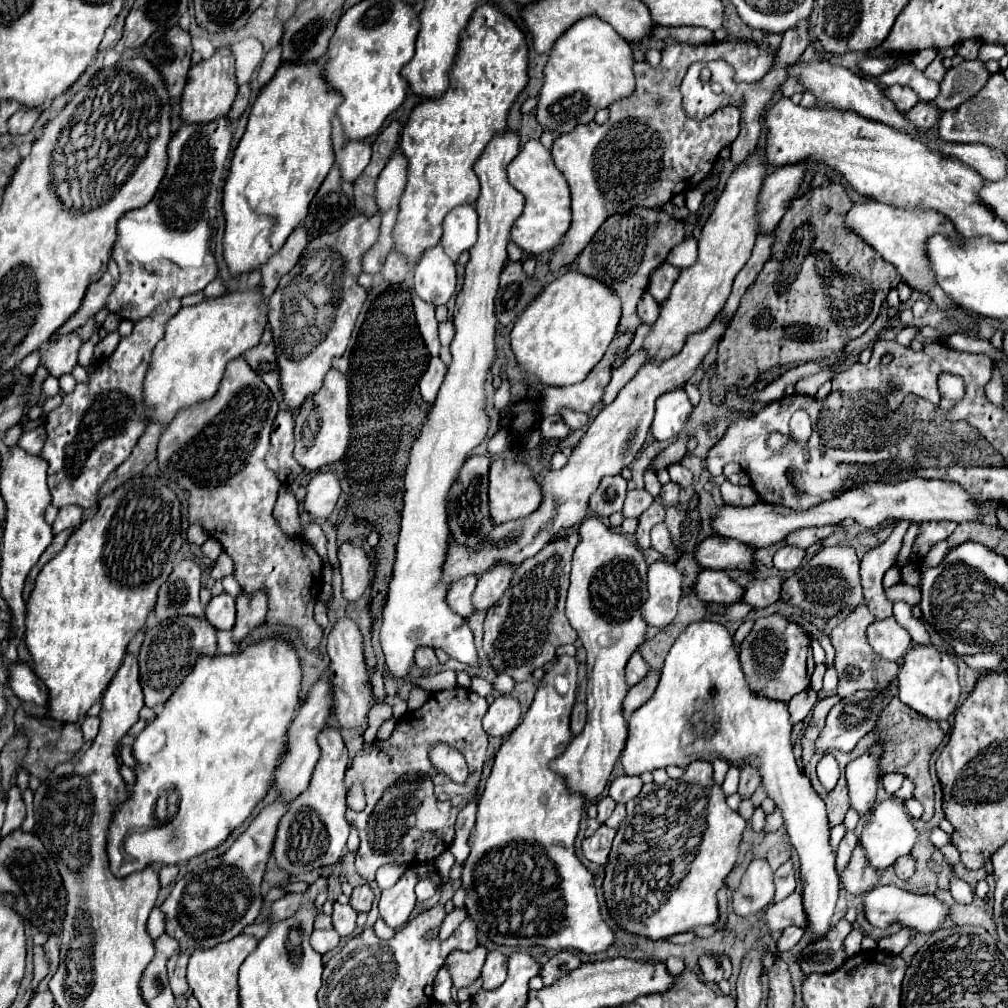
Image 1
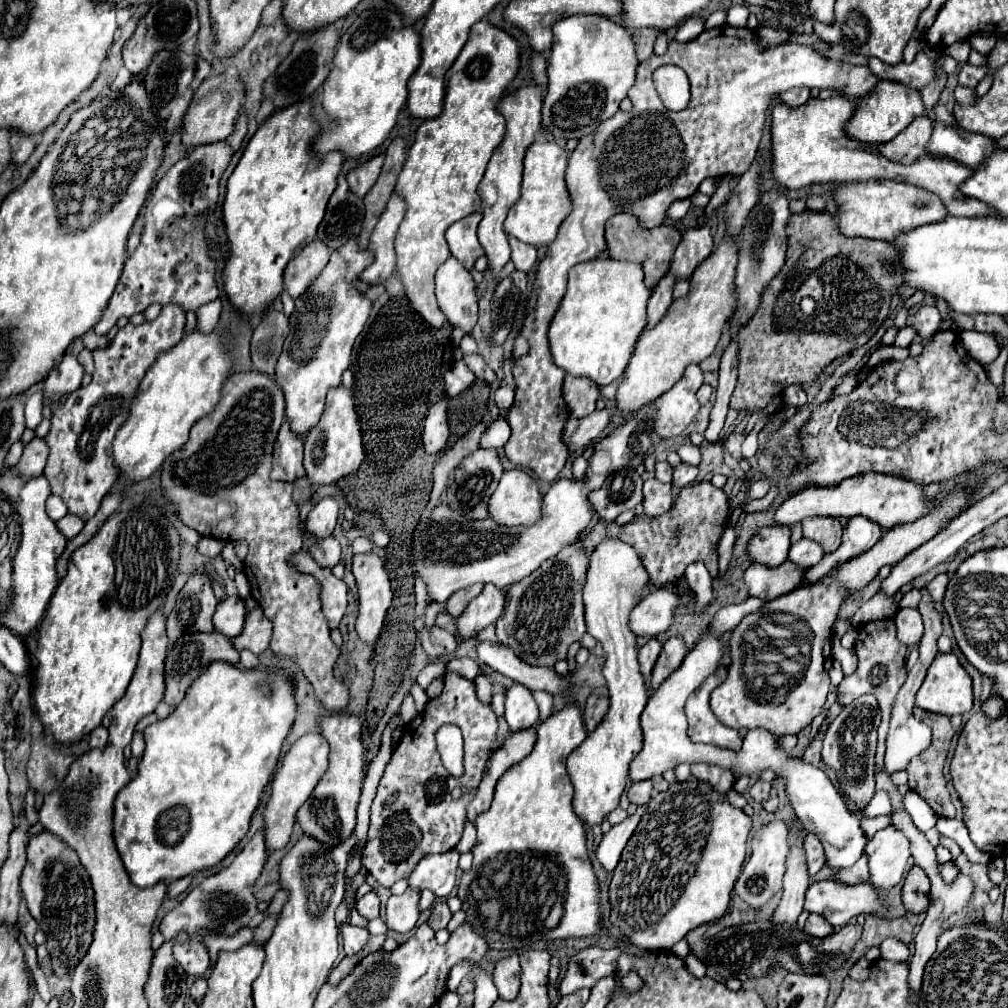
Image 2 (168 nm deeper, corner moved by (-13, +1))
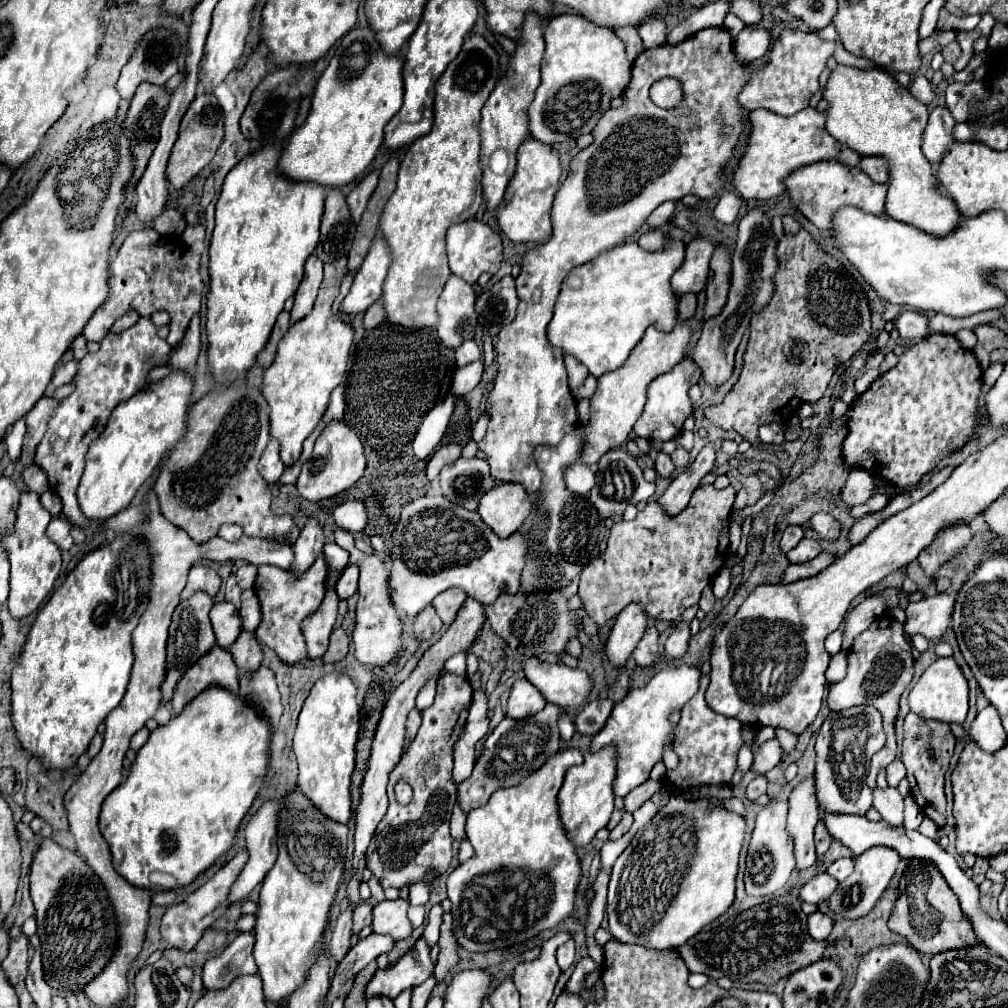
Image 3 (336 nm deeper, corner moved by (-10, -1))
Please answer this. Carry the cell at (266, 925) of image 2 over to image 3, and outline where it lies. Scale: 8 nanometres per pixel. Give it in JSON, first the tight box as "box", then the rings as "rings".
{"box":[204,933,258,991],"rings":[[[238,933],[222,953],[210,957],[204,963],[204,987],[208,991],[228,987],[240,975],[258,973],[252,957],[254,933]]]}

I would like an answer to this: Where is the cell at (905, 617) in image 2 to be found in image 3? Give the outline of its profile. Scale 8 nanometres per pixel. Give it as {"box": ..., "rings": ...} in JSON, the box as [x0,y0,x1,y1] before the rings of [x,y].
{"box":[904,593,956,639],"rings":[[[938,593],[924,597],[918,603],[910,603],[906,609],[908,621],[904,629],[910,635],[922,633],[928,639],[940,639],[952,619],[952,609],[956,603],[956,593]]]}

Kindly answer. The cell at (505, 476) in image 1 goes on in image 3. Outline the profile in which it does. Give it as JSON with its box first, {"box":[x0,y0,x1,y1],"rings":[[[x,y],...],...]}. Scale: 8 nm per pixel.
{"box":[478,483,532,537],"rings":[[[500,483],[480,497],[478,513],[498,535],[508,537],[520,529],[532,511],[526,489],[520,483]]]}

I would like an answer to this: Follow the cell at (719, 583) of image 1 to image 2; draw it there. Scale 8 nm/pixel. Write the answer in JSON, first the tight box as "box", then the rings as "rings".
{"box":[743,561,805,601],"rings":[[[785,561],[775,569],[767,569],[763,565],[751,565],[743,573],[743,583],[751,597],[755,595],[763,601],[771,601],[783,593],[793,591],[803,579],[803,575],[805,569],[793,565],[791,561]]]}

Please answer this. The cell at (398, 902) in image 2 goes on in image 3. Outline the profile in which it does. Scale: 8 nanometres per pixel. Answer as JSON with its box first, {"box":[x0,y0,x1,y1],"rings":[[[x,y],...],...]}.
{"box":[372,901,412,941],"rings":[[[382,901],[372,909],[372,931],[374,933],[390,933],[396,941],[408,937],[412,933],[412,925],[406,917],[408,901]]]}

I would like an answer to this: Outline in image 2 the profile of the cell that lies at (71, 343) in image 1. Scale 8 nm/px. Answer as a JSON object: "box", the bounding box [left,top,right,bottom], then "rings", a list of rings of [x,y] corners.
{"box":[43,353,83,417],"rings":[[[65,353],[61,357],[61,361],[55,363],[55,367],[51,369],[51,373],[47,373],[43,385],[45,385],[45,407],[43,407],[43,415],[51,417],[51,403],[49,397],[53,393],[61,393],[67,395],[75,389],[81,387],[81,377],[83,377],[83,367],[79,363],[77,357]]]}

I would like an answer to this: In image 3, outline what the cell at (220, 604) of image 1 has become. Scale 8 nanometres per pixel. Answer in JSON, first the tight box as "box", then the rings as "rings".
{"box":[210,601,242,649],"rings":[[[224,601],[224,603],[216,603],[210,611],[210,621],[216,633],[216,643],[222,649],[228,649],[240,635],[242,631],[242,623],[238,617],[238,611],[232,603]]]}

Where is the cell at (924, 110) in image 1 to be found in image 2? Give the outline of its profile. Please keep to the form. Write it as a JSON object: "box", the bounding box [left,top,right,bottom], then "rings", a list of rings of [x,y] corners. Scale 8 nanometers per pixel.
{"box":[879,115,933,163],"rings":[[[921,115],[915,117],[913,123],[907,129],[903,129],[897,137],[893,137],[887,143],[881,143],[879,149],[891,161],[913,163],[915,159],[927,153],[925,147],[931,135],[933,135],[933,119],[929,115]]]}

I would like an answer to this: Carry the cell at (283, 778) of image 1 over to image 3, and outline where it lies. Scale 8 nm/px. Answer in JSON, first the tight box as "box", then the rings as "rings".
{"box":[228,801,278,907],"rings":[[[266,801],[258,813],[246,825],[246,853],[248,861],[232,885],[228,907],[244,901],[256,885],[262,883],[266,873],[276,861],[276,821],[278,821],[278,801]]]}

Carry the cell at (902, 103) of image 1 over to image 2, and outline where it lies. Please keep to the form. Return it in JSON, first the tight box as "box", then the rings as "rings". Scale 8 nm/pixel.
{"box":[847,79,925,143],"rings":[[[881,79],[881,83],[875,87],[871,95],[857,101],[857,111],[847,125],[847,133],[863,143],[887,143],[919,115],[925,115],[925,107],[921,101],[921,93],[917,89],[911,89],[897,81]]]}

